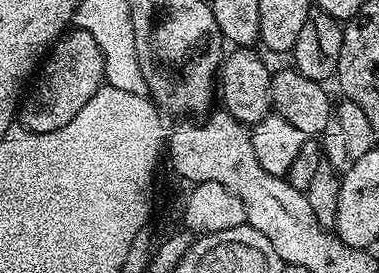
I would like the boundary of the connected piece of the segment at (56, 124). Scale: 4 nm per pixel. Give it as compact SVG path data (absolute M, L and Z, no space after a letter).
M71 29L51 47L33 82L32 88L29 87L21 97L16 112L21 129L30 134L58 131L80 112L88 100L94 98L95 92L103 85L103 53L88 32Z

